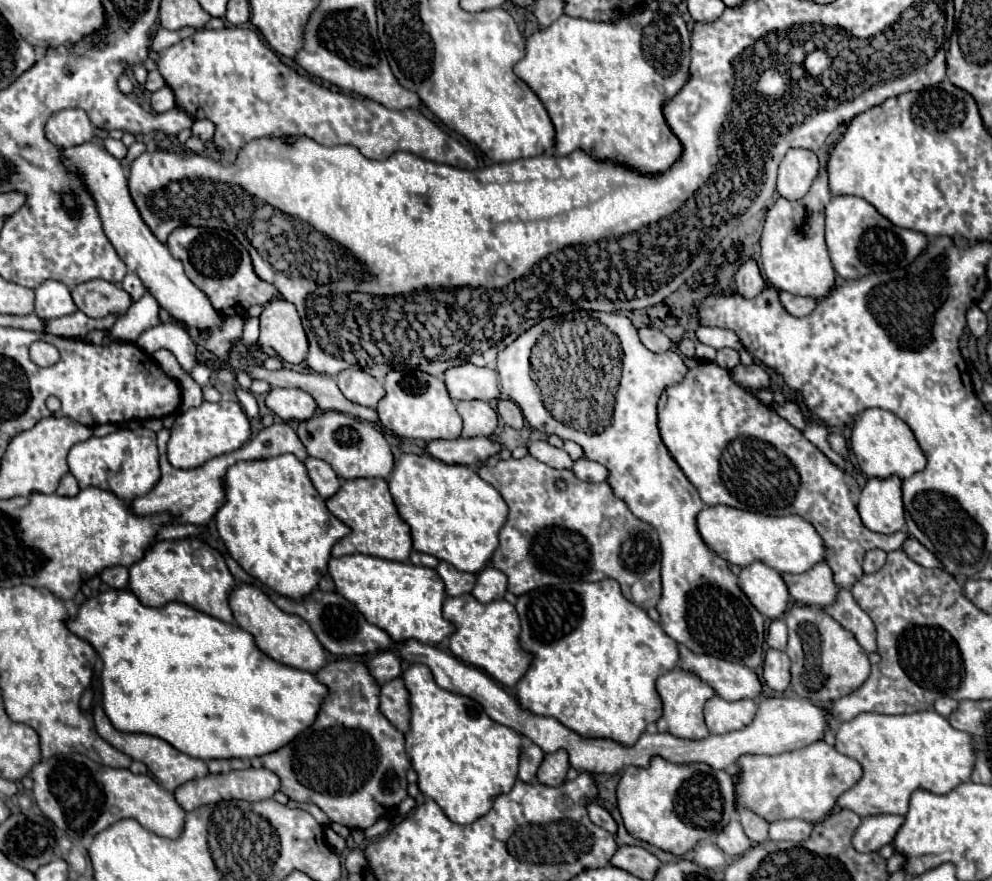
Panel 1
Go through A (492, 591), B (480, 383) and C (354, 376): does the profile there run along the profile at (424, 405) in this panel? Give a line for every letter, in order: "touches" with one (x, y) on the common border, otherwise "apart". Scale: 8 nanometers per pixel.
A: apart
B: touches (447, 390)
C: touches (383, 394)

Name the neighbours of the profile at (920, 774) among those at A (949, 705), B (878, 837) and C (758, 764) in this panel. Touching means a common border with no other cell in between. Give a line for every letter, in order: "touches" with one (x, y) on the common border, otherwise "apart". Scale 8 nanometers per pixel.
A: touches (938, 713)
B: touches (883, 814)
C: touches (857, 780)

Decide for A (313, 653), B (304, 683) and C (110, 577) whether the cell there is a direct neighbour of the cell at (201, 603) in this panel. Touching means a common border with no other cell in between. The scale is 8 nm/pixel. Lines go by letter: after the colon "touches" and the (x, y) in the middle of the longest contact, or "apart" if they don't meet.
A: touches (230, 603)
B: touches (178, 602)
C: touches (128, 577)

